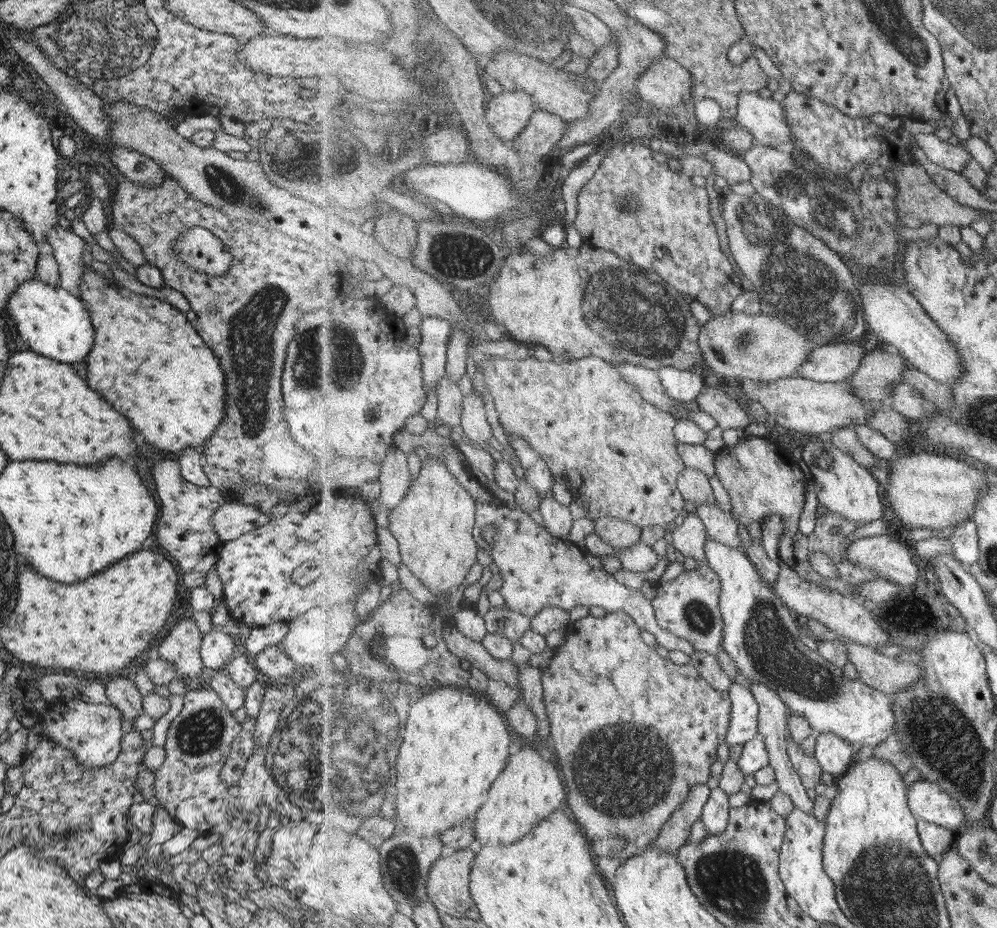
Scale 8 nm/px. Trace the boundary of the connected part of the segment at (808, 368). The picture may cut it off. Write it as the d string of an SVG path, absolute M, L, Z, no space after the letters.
M858 340L847 341L844 343L829 343L828 345L817 346L810 356L808 362L804 362L804 366L797 376L808 378L817 382L841 382L852 378L852 376L861 368L862 362L869 348L874 343L864 344Z

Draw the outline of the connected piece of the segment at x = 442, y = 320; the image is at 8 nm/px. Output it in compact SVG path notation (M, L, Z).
M423 317L421 320L421 344L424 362L424 382L433 392L437 382L446 374L448 346L454 328L445 317Z

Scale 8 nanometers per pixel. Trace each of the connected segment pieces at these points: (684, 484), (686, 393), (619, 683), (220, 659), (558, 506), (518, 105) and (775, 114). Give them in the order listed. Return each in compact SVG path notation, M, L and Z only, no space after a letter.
M687 467L685 472L681 472L678 489L685 500L695 506L717 506L713 488L709 484L709 476L703 474L701 470Z
M664 366L660 368L659 372L665 388L679 402L697 400L708 384L701 371L681 370L671 366Z
M617 611L616 613L607 612L604 617L595 618L593 616L588 615L587 617L583 617L577 621L570 621L567 624L566 628L566 641L560 646L556 647L553 650L552 658L550 659L550 663L546 668L542 669L542 685L544 686L544 704L546 708L546 714L548 716L548 722L550 724L550 749L554 753L557 761L561 765L563 784L567 786L568 796L567 801L569 802L569 806L574 813L576 820L583 826L585 826L586 833L590 836L590 841L597 847L597 852L599 855L608 856L611 858L616 858L619 861L624 861L633 855L636 855L641 849L645 848L647 845L650 845L654 842L663 827L667 824L667 821L672 817L672 814L676 812L676 810L685 802L685 799L688 797L690 790L693 788L693 785L701 784L705 782L709 782L711 780L711 766L713 766L713 762L717 759L717 748L726 742L726 738L728 737L729 725L731 725L732 718L732 698L730 694L725 691L718 691L715 687L711 686L707 680L703 679L697 671L692 667L690 663L677 665L673 664L673 662L668 658L663 658L663 656L659 656L656 651L654 651L653 644L650 642L650 638L643 632L642 628L636 623L636 620L625 611Z
M211 626L209 632L202 635L200 640L200 659L205 668L219 670L231 659L236 650L235 642L227 632L219 626Z
M544 498L538 517L547 530L565 542L569 542L569 532L573 526L573 516L567 506L557 502L555 498Z
M502 92L486 105L485 117L491 130L510 144L530 123L536 113L535 100L527 92Z
M745 91L739 95L735 118L751 132L756 144L790 149L794 142L785 108L775 100Z

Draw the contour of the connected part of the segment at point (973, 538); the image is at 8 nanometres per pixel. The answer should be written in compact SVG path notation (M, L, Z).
M973 519L955 524L951 534L954 542L954 556L965 566L978 565L980 562L980 536Z

